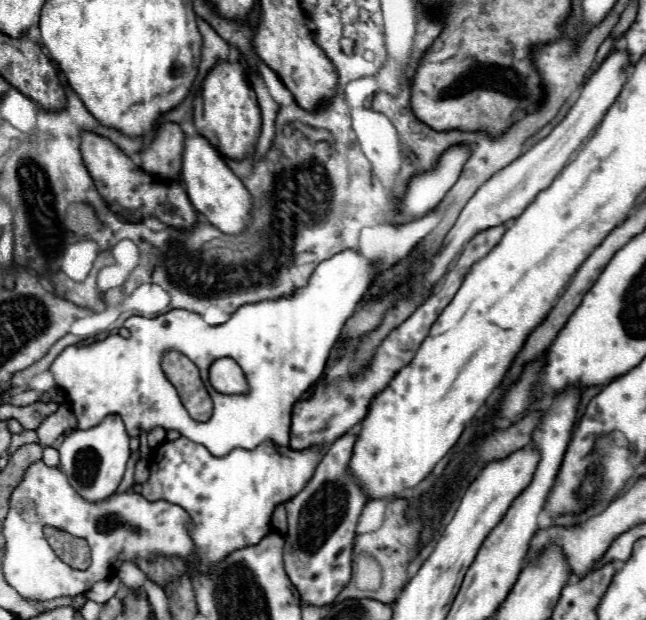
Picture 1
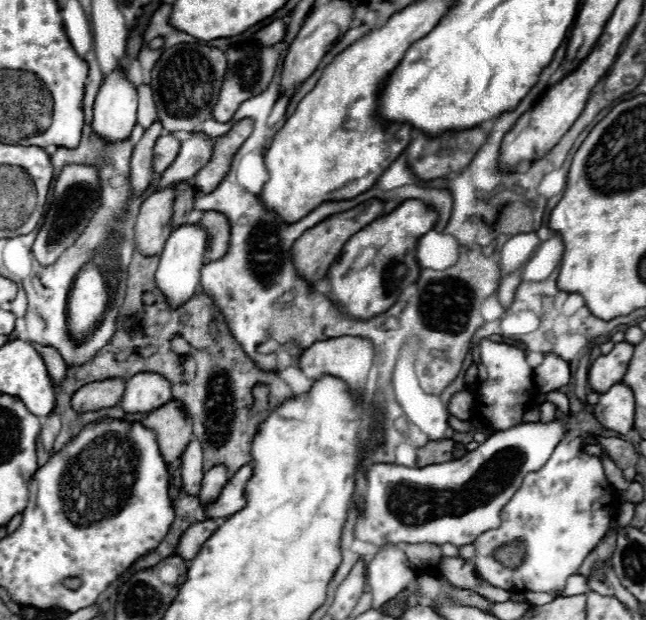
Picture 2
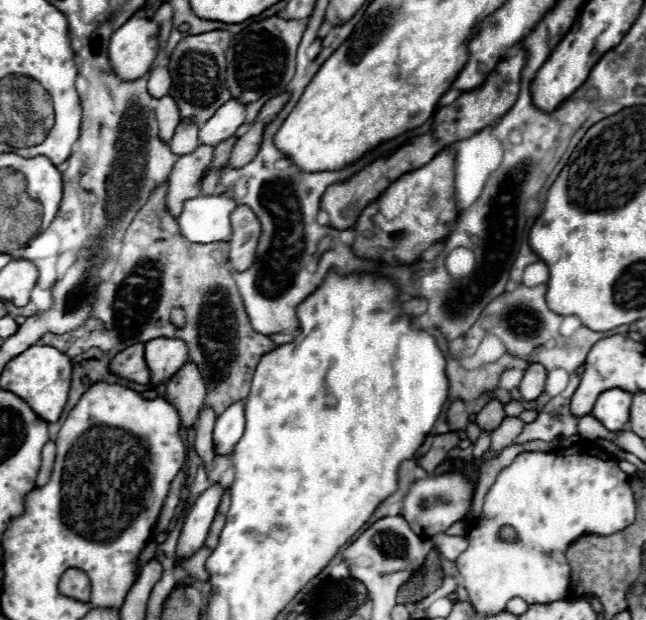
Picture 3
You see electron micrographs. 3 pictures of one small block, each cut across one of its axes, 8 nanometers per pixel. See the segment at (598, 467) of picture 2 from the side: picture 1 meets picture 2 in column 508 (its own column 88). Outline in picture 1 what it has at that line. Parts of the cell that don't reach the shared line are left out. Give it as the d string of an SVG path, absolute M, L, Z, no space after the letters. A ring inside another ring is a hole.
M34 462L20 486L12 492L10 514L4 520L4 580L28 600L52 600L58 596L78 596L88 592L96 582L116 576L122 562L150 562L154 556L180 558L188 562L196 552L188 532L188 514L184 508L158 500L148 502L136 492L114 492L102 502L88 502L72 490L68 476L60 468ZM44 526L54 526L72 536L86 538L92 548L92 564L86 570L74 570L58 560L44 538Z

